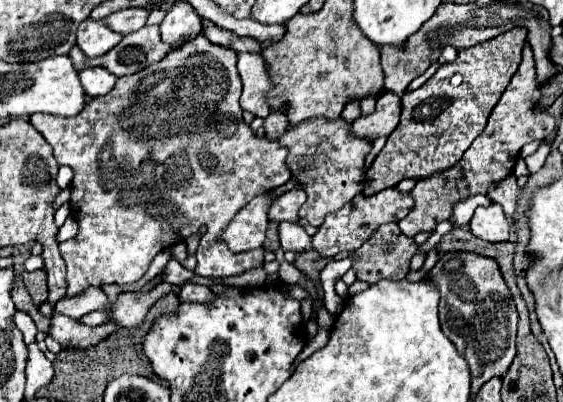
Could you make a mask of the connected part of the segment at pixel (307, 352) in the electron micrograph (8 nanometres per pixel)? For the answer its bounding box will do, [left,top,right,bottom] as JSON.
[294,328,329,366]

